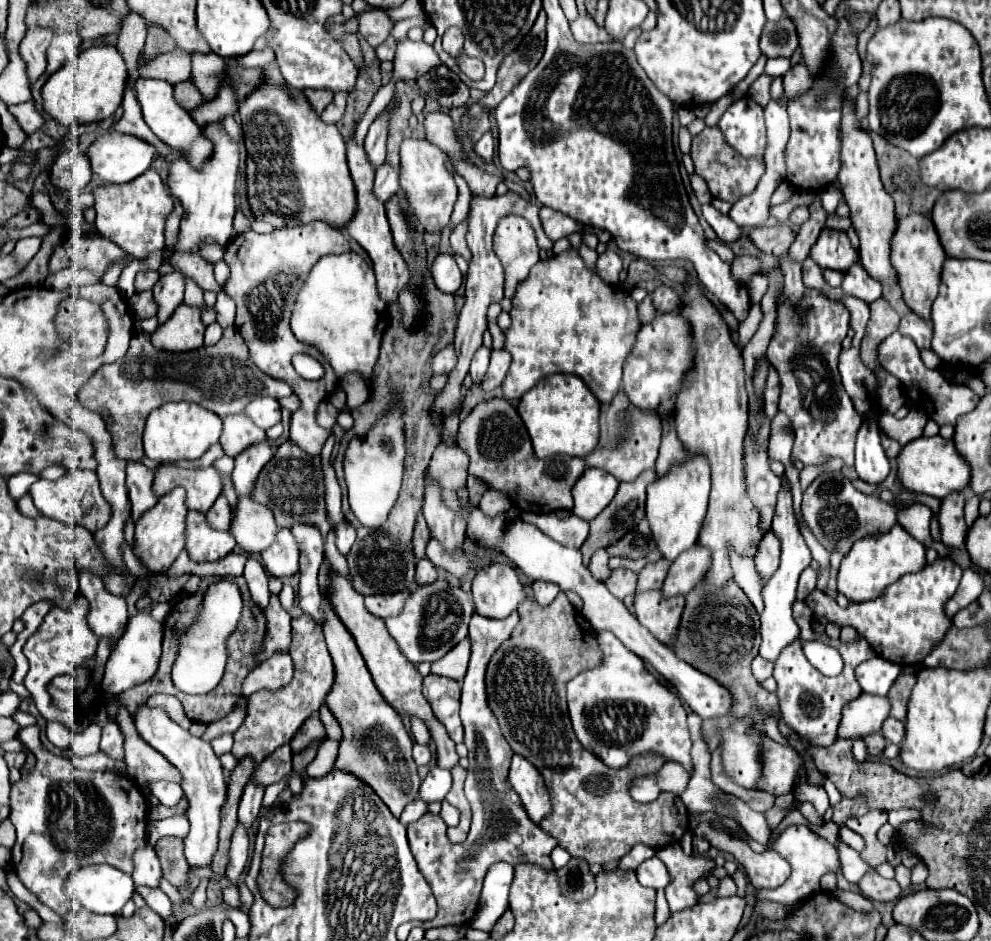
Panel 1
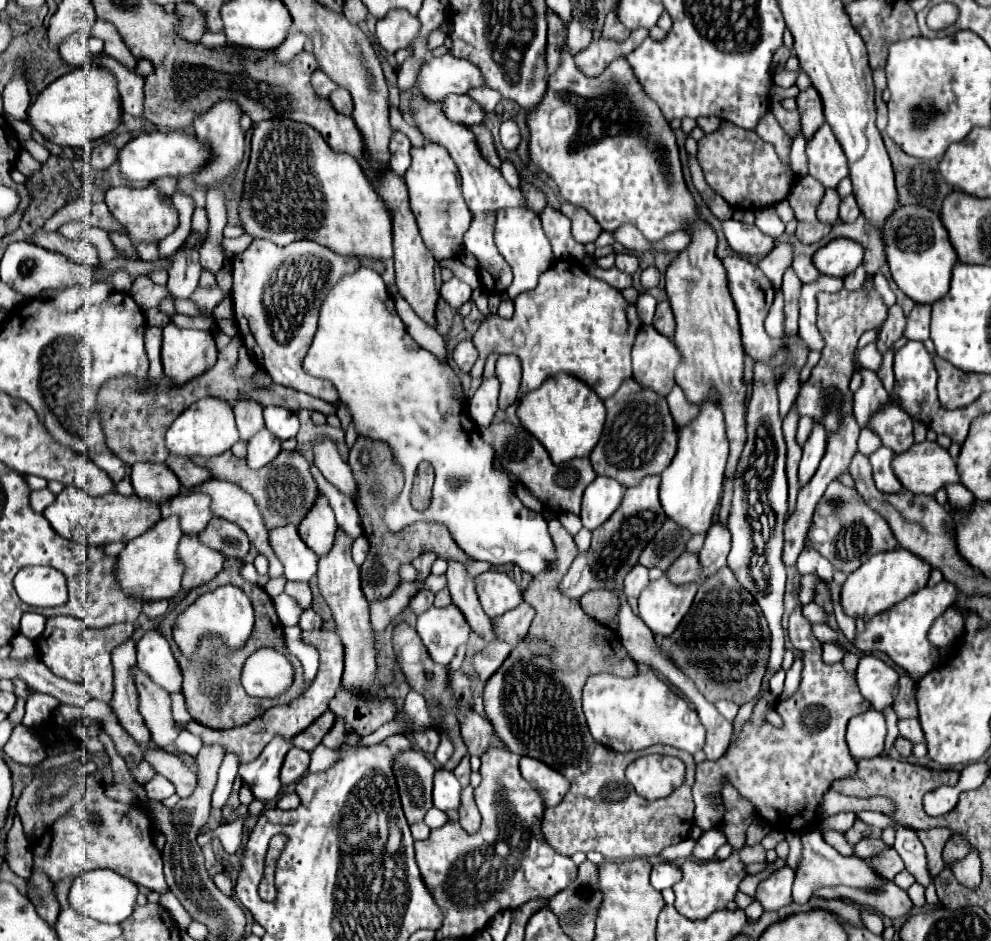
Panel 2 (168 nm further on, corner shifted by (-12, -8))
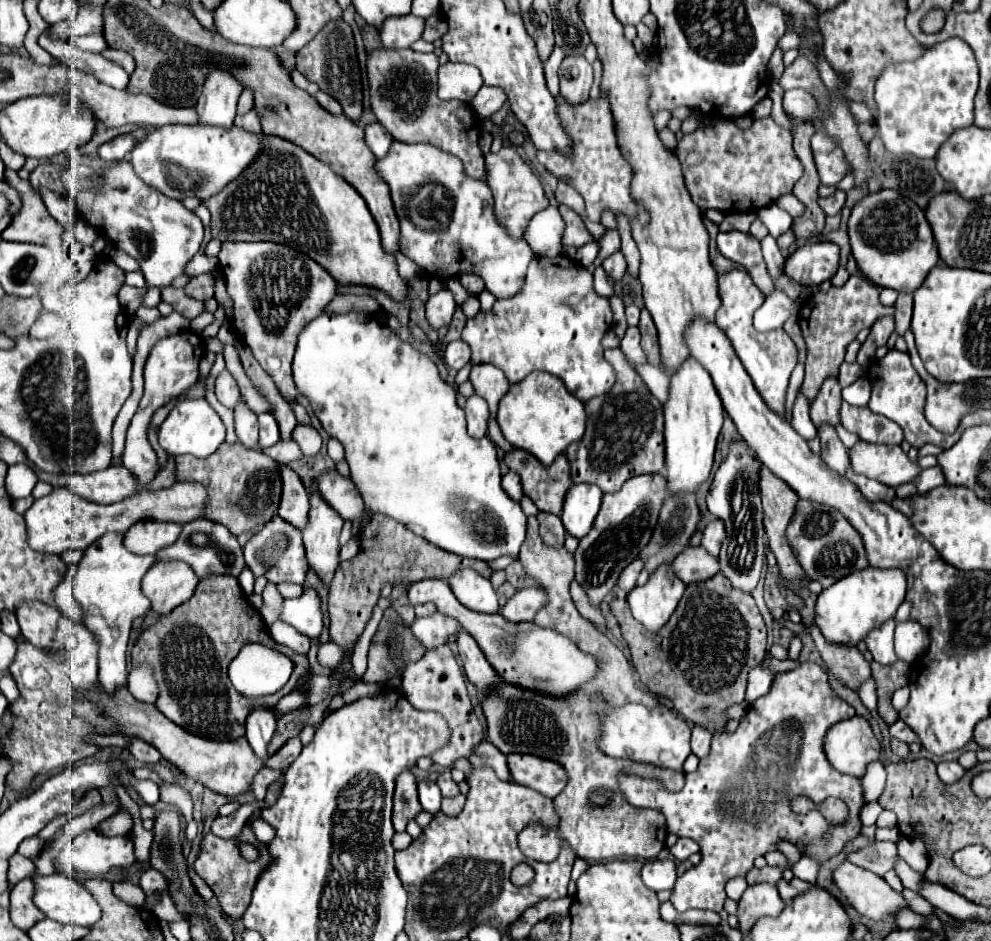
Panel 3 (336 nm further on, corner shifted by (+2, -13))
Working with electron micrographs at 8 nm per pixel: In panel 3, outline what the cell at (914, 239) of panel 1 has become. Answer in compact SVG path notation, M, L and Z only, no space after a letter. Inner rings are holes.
M880 189L878 193L864 195L852 209L848 235L858 269L880 287L910 293L922 285L930 269L938 263L934 235L924 211L894 189Z

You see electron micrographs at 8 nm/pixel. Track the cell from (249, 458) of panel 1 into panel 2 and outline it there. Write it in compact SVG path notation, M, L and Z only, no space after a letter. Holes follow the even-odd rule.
M262 428L262 430L248 442L248 456L246 456L248 468L258 470L258 468L270 464L270 462L280 454L280 450L282 450L280 440L278 440L276 436L272 436L266 428Z

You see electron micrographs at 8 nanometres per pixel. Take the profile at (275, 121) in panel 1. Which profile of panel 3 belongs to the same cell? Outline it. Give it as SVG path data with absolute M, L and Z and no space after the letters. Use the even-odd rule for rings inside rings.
M264 137L264 149L258 159L232 183L228 183L218 195L204 201L212 213L210 233L214 239L224 241L272 241L288 245L306 253L310 259L318 261L328 273L340 281L340 285L364 285L388 293L394 301L404 301L408 295L408 285L398 273L396 259L382 249L382 239L378 225L356 189L352 189L340 175L336 175L326 163L318 161L302 147L280 139Z

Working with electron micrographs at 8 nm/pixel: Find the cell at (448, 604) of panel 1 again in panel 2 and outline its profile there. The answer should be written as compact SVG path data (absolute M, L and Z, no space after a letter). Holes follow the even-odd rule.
M432 606L424 614L418 616L416 632L422 638L428 656L442 666L448 666L460 644L466 644L470 638L468 622L464 620L464 614L454 606L436 608Z

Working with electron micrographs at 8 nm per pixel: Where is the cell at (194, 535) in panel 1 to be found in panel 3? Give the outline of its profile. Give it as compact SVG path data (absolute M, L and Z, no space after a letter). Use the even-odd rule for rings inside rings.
M182 561L154 563L142 579L142 593L150 597L152 611L170 613L176 605L186 603L198 585L194 571Z

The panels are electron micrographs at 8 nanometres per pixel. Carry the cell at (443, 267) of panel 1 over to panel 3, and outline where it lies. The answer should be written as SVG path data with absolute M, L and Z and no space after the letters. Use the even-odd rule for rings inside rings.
M440 289L436 295L430 295L426 303L426 321L432 329L440 329L444 325L450 325L452 315L456 309L456 301L448 289Z

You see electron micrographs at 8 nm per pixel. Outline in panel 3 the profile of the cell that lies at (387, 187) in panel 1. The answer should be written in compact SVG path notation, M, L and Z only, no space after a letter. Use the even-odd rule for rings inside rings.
M370 123L364 127L364 137L366 137L366 145L370 147L370 151L382 159L386 157L390 145L392 145L392 137L390 133L386 133L386 129L380 123Z

